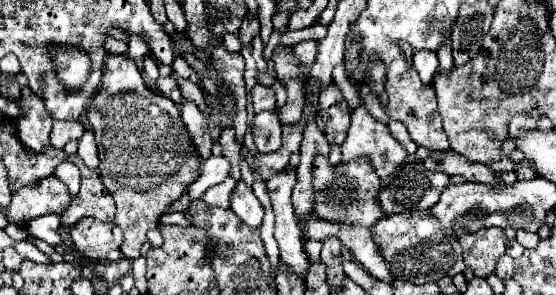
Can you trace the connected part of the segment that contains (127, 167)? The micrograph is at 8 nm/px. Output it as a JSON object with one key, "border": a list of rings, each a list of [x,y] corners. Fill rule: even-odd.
{"border":[[[107,56],[105,60],[105,72],[101,78],[101,88],[97,90],[89,110],[87,118],[91,120],[91,128],[95,130],[95,142],[99,148],[99,174],[101,180],[111,192],[117,214],[115,214],[115,224],[123,230],[123,244],[121,252],[125,258],[137,258],[141,256],[139,250],[143,246],[145,232],[159,228],[159,218],[169,212],[169,206],[179,200],[189,184],[199,176],[199,166],[201,158],[195,152],[195,146],[191,142],[189,132],[185,130],[187,126],[181,120],[181,112],[175,102],[167,100],[163,94],[151,90],[145,86],[141,72],[137,64],[129,58],[123,56]]]}

